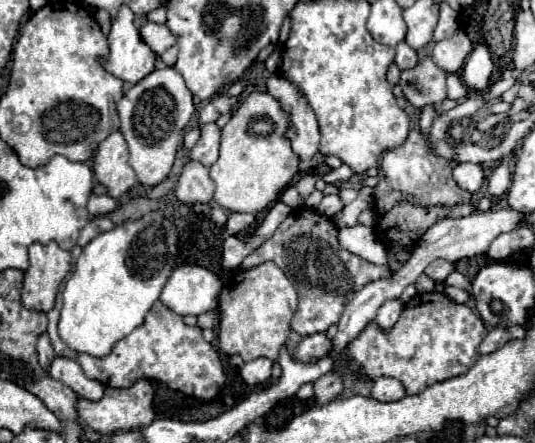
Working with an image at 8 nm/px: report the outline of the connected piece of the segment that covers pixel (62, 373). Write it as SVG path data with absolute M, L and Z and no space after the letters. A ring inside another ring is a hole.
M55 358L51 362L51 368L49 368L49 374L51 378L63 382L65 386L69 386L77 396L81 398L87 398L87 400L93 400L97 402L101 396L103 396L103 390L105 386L97 380L89 380L83 372L83 368L75 362L75 360L69 360L69 358Z

